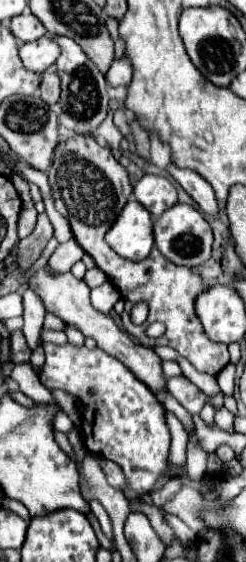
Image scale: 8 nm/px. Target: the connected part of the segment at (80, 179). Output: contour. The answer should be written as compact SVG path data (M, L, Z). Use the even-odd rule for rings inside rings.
M72 135L62 147L56 149L48 179L56 199L54 205L70 221L74 239L88 255L94 257L96 265L122 293L126 301L126 307L120 315L124 329L146 347L168 345L176 349L182 357L186 357L200 373L218 375L228 365L228 349L220 343L212 343L204 335L204 329L196 319L194 301L200 295L200 291L208 289L200 273L188 267L176 267L174 263L168 263L168 259L160 255L158 249L152 249L152 253L144 261L130 261L112 251L110 245L104 241L106 231L114 225L116 217L120 215L122 207L132 195L128 173L112 155L112 151L108 147L100 147L92 135ZM138 301L146 301L150 305L150 315L142 325L134 325L130 321L130 309ZM152 321L160 321L166 325L164 337L150 339L144 335L146 327Z

